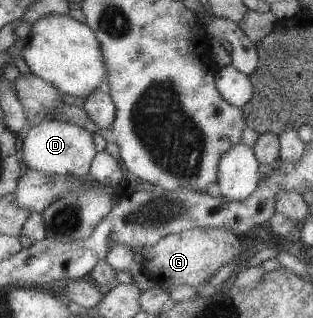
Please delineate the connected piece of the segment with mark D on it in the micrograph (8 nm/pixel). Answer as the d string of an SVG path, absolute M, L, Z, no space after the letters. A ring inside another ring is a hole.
M56 119L41 122L24 130L22 135L21 163L23 167L47 175L84 176L88 173L92 157L97 152L92 142L92 133Z

